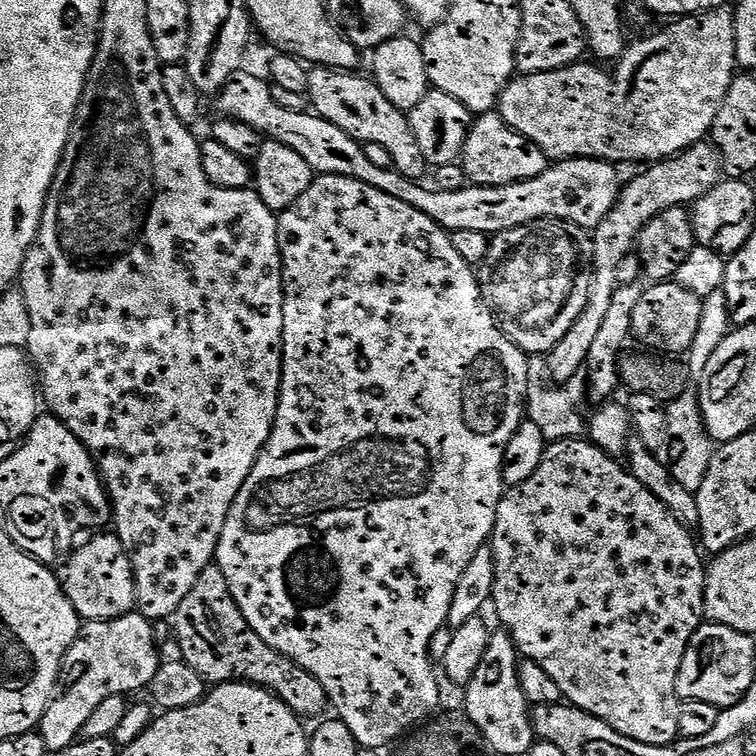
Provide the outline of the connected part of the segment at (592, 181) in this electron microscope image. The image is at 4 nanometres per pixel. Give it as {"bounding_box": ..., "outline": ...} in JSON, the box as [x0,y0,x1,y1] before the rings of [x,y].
{"bounding_box":[465,157,622,236],"outline":[[[571,157],[551,163],[537,178],[498,187],[467,185],[465,189],[468,193],[482,194],[477,201],[475,231],[493,236],[548,217],[562,219],[577,229],[595,230],[616,205],[622,191],[619,183],[604,177],[604,168],[603,161]]]}

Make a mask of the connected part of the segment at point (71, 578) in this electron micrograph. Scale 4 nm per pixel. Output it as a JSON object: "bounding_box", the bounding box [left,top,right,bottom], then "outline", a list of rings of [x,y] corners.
{"bounding_box":[58,532,136,622],"outline":[[[108,532],[86,541],[58,572],[66,598],[84,622],[117,620],[129,616],[136,608],[136,579],[132,577],[132,562],[120,537]]]}

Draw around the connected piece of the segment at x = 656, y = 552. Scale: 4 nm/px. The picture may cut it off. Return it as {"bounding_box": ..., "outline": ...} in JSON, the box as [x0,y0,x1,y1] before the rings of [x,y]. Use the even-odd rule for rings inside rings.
{"bounding_box":[491,438,710,748],"outline":[[[584,438],[561,439],[547,445],[534,474],[509,487],[500,500],[496,525],[492,531],[495,580],[491,603],[496,604],[496,616],[505,624],[503,627],[510,630],[517,649],[557,683],[571,707],[597,716],[618,734],[634,742],[642,742],[655,748],[668,748],[682,736],[682,696],[676,693],[676,687],[680,684],[680,667],[683,666],[684,655],[692,644],[692,635],[699,630],[700,623],[704,620],[704,591],[709,591],[710,580],[707,575],[704,577],[704,560],[700,557],[700,548],[696,545],[697,537],[693,529],[658,497],[650,494],[639,475],[631,476],[620,463],[619,459],[608,456],[601,448]]]}

